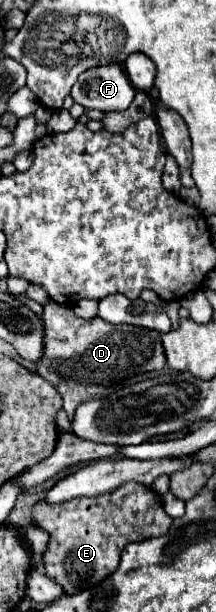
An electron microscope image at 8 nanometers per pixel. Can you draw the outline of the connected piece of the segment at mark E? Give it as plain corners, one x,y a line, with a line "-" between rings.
137,482
123,484
105,496
73,498
57,506
37,502
33,506
33,520
51,536
43,556
45,574
55,580
65,594
79,594
99,584
117,570
121,550
127,544
165,536
173,522
163,510
161,496
157,496
153,488
149,490

